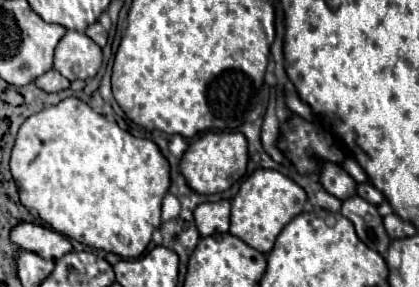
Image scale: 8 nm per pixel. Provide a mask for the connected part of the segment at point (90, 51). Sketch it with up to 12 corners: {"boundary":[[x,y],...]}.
{"boundary":[[67,31],[55,65],[69,81],[95,77],[101,47],[85,33]]}

